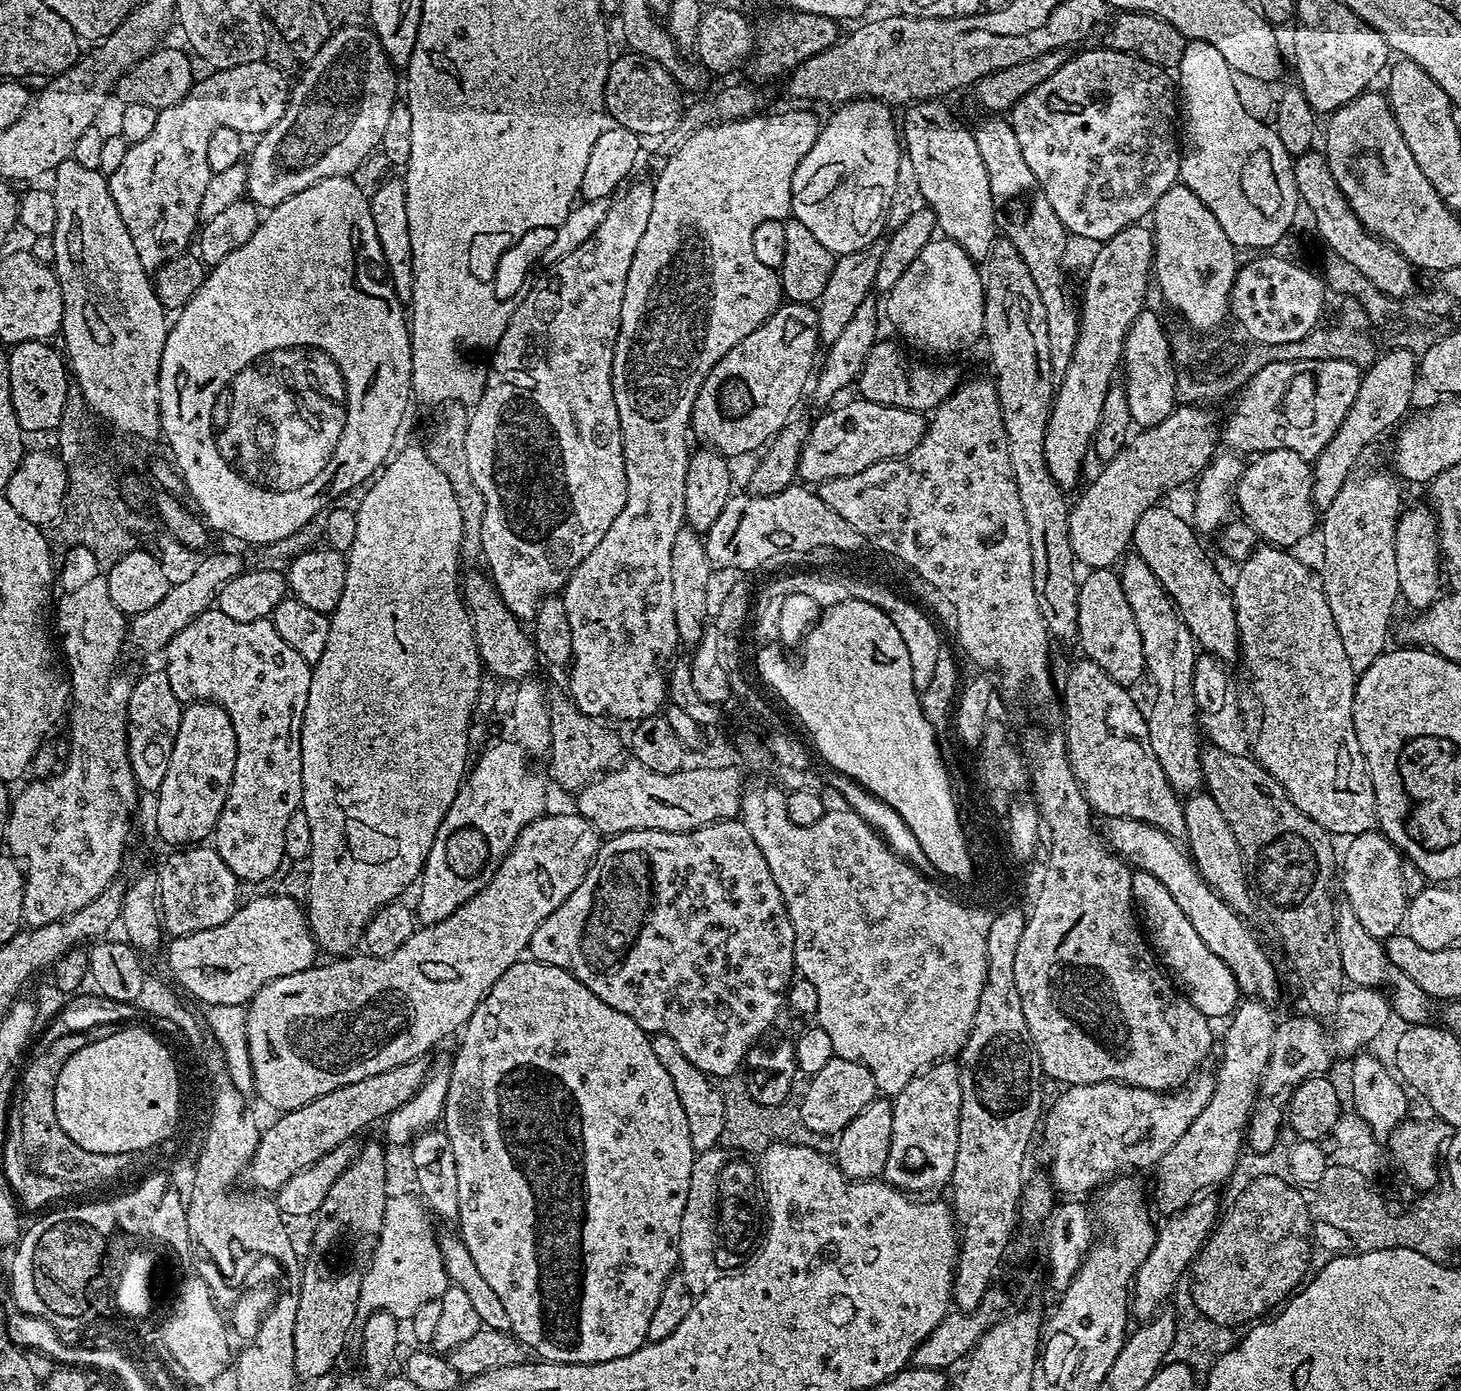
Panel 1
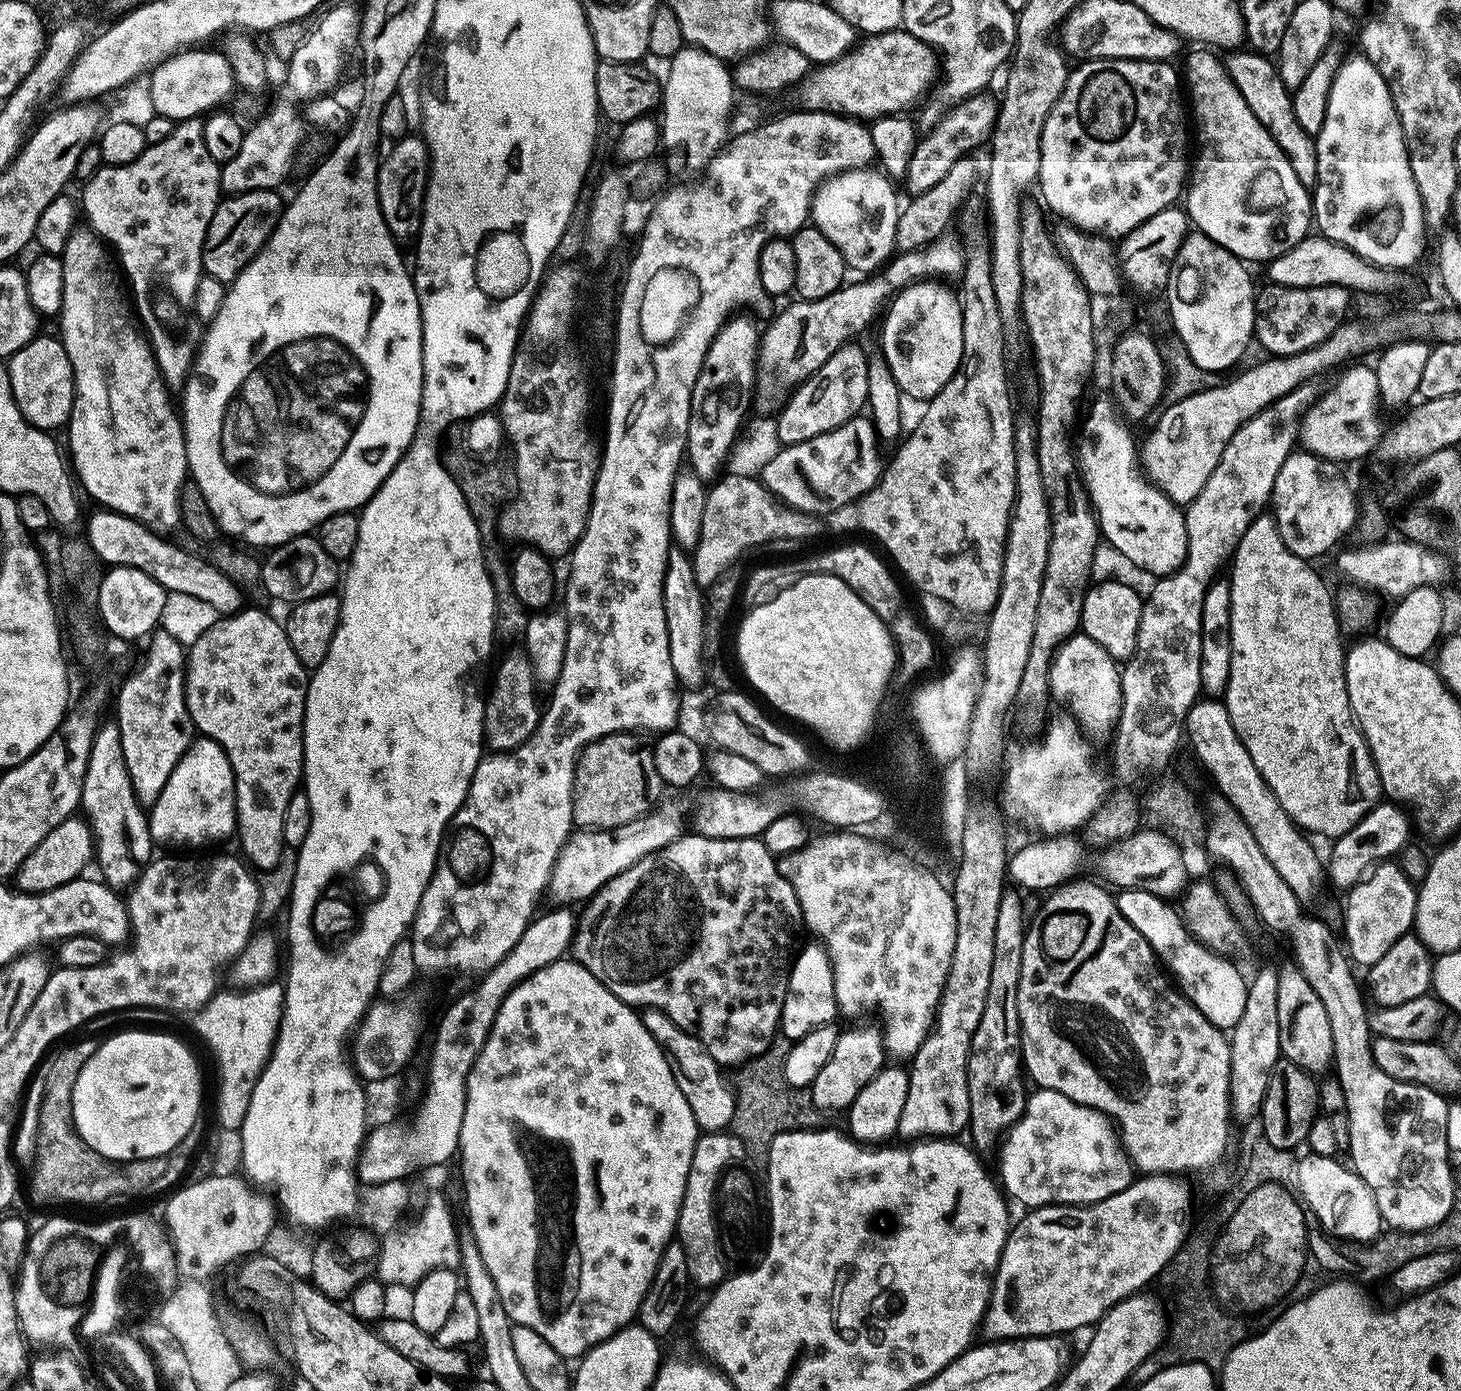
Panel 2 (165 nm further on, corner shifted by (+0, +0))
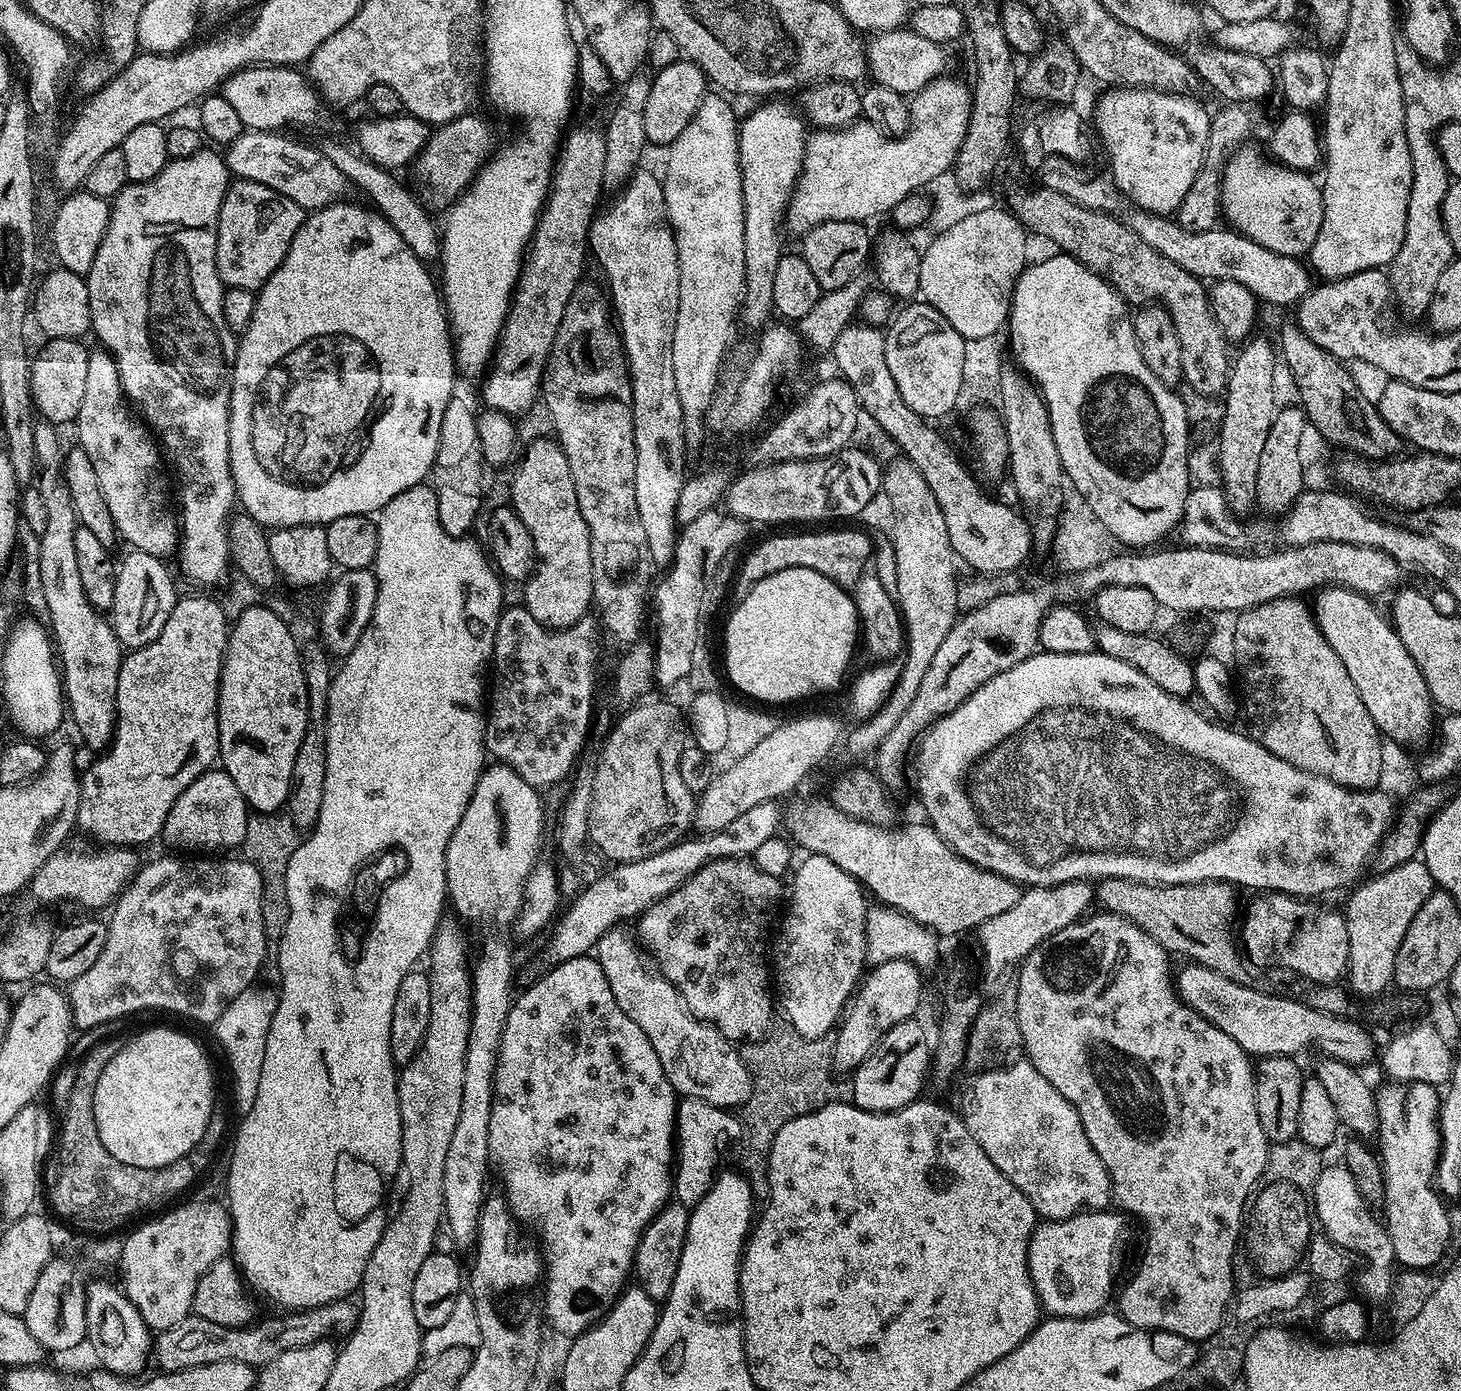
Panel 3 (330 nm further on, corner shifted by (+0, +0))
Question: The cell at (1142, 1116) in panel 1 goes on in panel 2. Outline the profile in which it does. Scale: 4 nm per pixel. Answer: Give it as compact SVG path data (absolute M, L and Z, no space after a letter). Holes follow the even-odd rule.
M1041 1088L1029 1095L1024 1115L1008 1129L999 1148L999 1183L1013 1201L1016 1199L1018 1203L1025 1204L1023 1207L1028 1210L1045 1208L1047 1204L1069 1206L1097 1204L1126 1190L1134 1179L1134 1165L1128 1159L1128 1153L1124 1150L1113 1121L1097 1108L1082 1106L1066 1098L1066 1094L1049 1088Z

